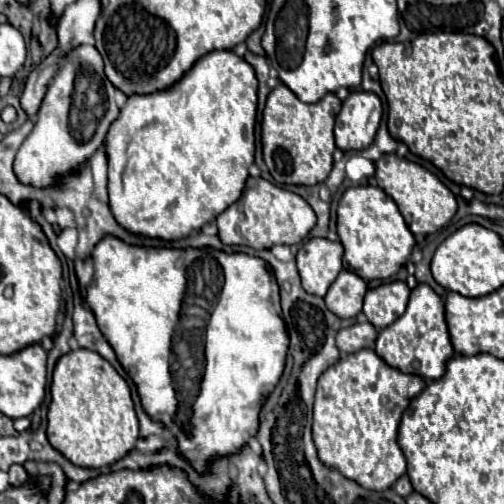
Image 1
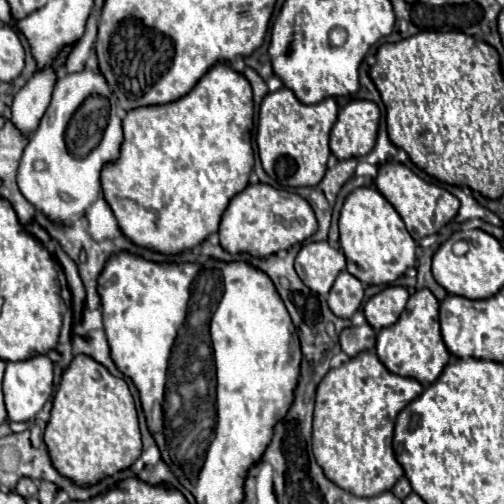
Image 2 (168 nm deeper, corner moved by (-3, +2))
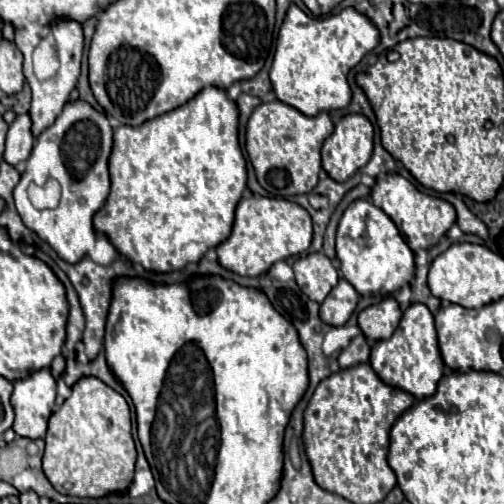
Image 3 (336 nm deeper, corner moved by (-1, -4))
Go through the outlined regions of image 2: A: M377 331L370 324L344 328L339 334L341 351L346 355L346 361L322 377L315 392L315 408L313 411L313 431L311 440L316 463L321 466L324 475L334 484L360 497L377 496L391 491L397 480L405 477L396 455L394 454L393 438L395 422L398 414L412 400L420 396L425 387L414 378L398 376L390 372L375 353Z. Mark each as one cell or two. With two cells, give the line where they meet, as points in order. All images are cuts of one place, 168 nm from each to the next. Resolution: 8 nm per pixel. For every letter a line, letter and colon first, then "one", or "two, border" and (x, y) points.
A: two, border (374, 351), (363, 349), (356, 355), (346, 358)

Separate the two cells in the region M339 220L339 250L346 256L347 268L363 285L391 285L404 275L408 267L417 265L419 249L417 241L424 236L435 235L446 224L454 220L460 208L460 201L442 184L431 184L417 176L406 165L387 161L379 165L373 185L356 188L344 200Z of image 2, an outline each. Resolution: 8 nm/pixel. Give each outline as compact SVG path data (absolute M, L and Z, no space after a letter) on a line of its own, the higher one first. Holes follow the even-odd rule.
M394 160L379 165L373 186L400 214L414 241L420 241L424 236L437 234L443 226L454 220L460 208L458 198L446 190L442 184L425 182L406 165Z
M373 185L356 188L344 200L339 220L339 250L346 256L347 268L352 276L356 276L363 285L378 285L378 287L391 285L398 277L404 275L408 267L417 265L419 249L417 241L414 241L408 232L402 217L394 206L378 192Z

